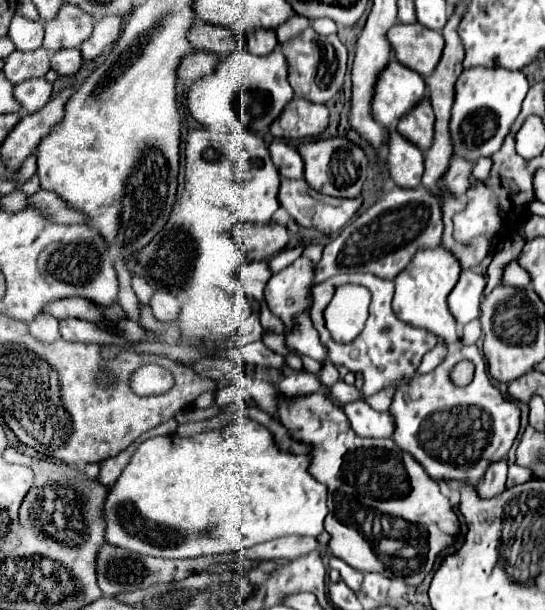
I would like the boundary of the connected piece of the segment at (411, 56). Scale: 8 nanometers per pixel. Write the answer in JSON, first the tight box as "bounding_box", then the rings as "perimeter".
{"bounding_box":[387,23,445,77],"perimeter":[[[397,23],[397,27],[387,31],[387,39],[391,39],[395,59],[405,63],[405,67],[411,67],[413,71],[419,71],[423,77],[427,77],[435,69],[445,45],[441,33],[431,31],[419,23]]]}

